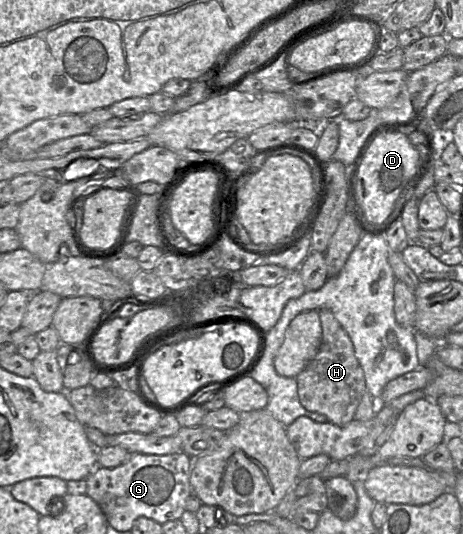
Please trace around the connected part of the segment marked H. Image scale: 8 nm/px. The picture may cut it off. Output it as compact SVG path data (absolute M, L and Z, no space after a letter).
M320 309L319 319L321 344L314 358L296 376L298 397L306 410L323 414L328 422L337 426L345 426L354 419L355 411L367 391L364 372L349 335L333 313Z

